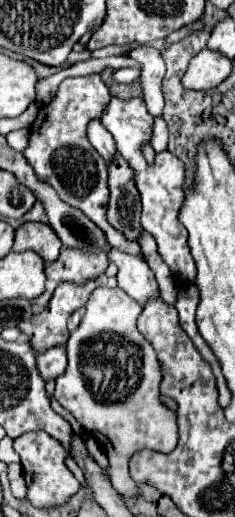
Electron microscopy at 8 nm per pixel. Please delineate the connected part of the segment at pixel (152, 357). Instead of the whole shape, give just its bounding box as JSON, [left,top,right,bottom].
[54,287,178,497]

